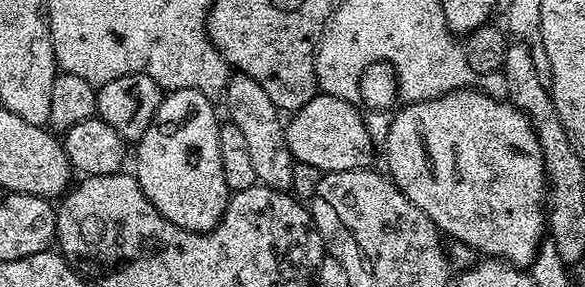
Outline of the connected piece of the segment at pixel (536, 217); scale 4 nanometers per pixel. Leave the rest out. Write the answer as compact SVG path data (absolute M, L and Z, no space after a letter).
M476 87L451 89L449 93L428 97L424 101L407 102L403 107L405 109L397 108L395 110L396 118L393 116L389 120L388 133L382 139L384 157L388 160L389 170L387 169L387 172L390 174L390 179L406 194L410 203L414 203L422 211L426 211L426 215L437 229L446 231L446 233L448 229L449 235L454 240L461 241L462 244L469 245L472 249L477 249L485 258L515 266L531 266L546 237L546 174L544 155L540 152L540 141L536 138L536 130L533 129L528 116L511 101L491 97L490 94Z

